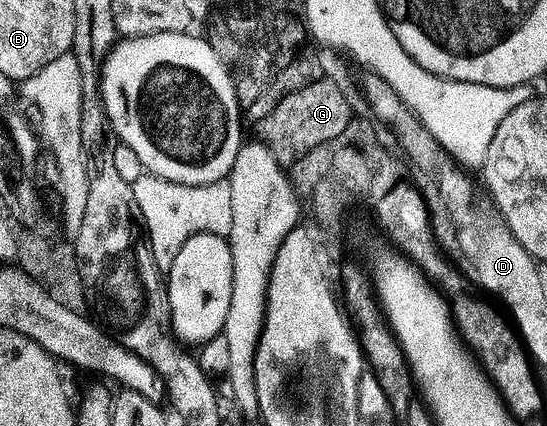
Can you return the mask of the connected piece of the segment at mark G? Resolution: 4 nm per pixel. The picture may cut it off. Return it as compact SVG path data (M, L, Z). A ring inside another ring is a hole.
M329 79L313 80L300 87L300 90L289 92L279 98L278 104L262 123L264 129L263 144L278 159L285 171L291 170L298 159L302 159L317 143L333 141L342 136L346 127L354 120L354 106L347 95L339 90L335 82Z

